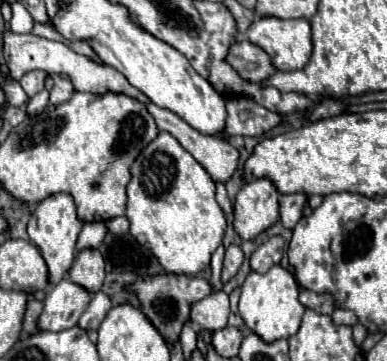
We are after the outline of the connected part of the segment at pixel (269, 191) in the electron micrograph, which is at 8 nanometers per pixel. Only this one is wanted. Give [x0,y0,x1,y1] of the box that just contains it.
[233,181,279,241]

